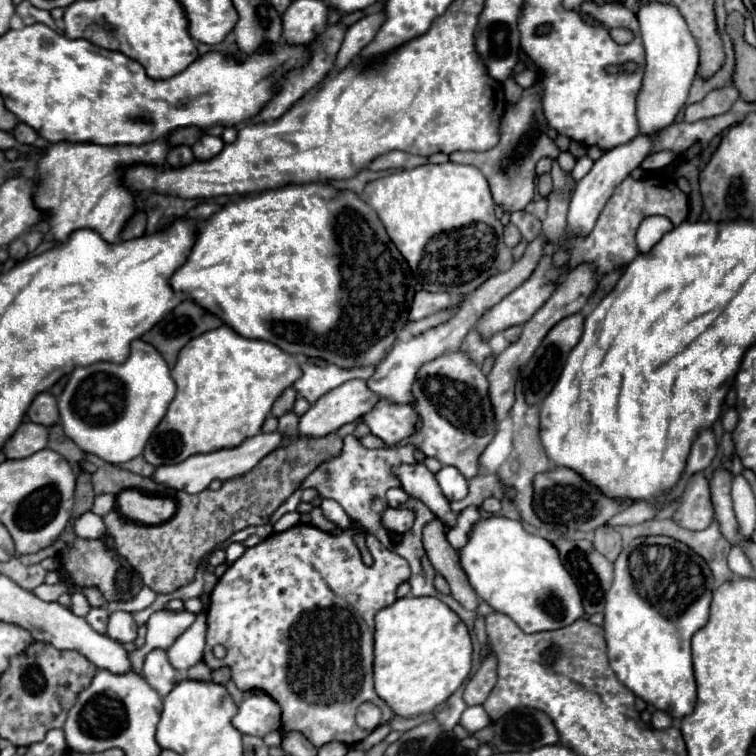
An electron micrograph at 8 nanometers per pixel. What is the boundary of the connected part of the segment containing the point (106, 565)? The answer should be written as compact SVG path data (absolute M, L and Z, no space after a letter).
M72 523L66 527L66 531L62 533L64 539L68 541L66 547L60 551L60 557L62 557L62 563L66 567L66 571L70 573L72 581L84 589L84 587L96 587L100 589L100 593L104 595L106 603L112 603L112 601L128 601L134 597L136 593L136 575L120 575L118 577L118 569L120 567L130 567L126 559L122 559L120 555L116 555L112 549L106 549L104 541L102 539L92 539L92 541L84 541L84 539L78 539L72 531Z

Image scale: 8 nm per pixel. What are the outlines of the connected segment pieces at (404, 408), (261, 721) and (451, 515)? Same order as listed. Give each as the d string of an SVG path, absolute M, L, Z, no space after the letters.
M380 399L362 421L370 427L372 435L384 441L386 449L392 449L414 433L418 415L410 405L396 405L394 401Z
M266 693L250 695L238 705L232 725L244 735L264 737L266 733L280 729L280 707Z
M422 463L400 465L394 469L394 473L398 475L402 489L408 495L420 499L446 527L456 525L458 515L452 511L450 501L444 497L444 493L440 493L440 485L438 485L434 473L430 473L426 465L422 465Z

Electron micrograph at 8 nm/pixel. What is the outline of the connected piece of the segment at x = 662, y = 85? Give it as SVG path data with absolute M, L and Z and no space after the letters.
M638 1L636 15L640 21L642 41L646 49L646 73L638 95L636 115L640 133L652 135L672 125L676 113L686 103L690 85L698 71L698 45L676 5L668 5L662 1L646 1L646 3Z

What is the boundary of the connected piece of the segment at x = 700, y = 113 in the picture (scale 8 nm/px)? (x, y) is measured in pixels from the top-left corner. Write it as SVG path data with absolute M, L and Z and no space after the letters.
M728 85L728 87L720 87L720 89L714 89L710 91L700 103L694 103L694 105L688 105L686 107L686 121L700 121L700 119L706 119L706 117L716 117L716 115L724 115L732 109L734 101L738 99L738 91L736 87Z

